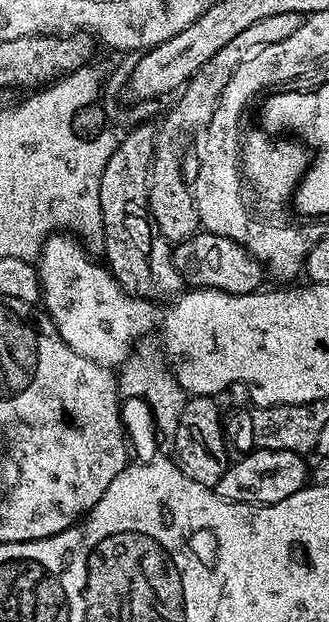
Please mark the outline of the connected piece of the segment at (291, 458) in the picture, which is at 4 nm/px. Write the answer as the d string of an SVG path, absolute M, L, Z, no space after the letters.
M254 447L252 451L242 460L234 459L230 463L223 478L219 478L219 482L215 485L218 496L236 504L274 504L283 502L283 498L306 487L311 472L307 467L306 457L302 453L259 447Z

